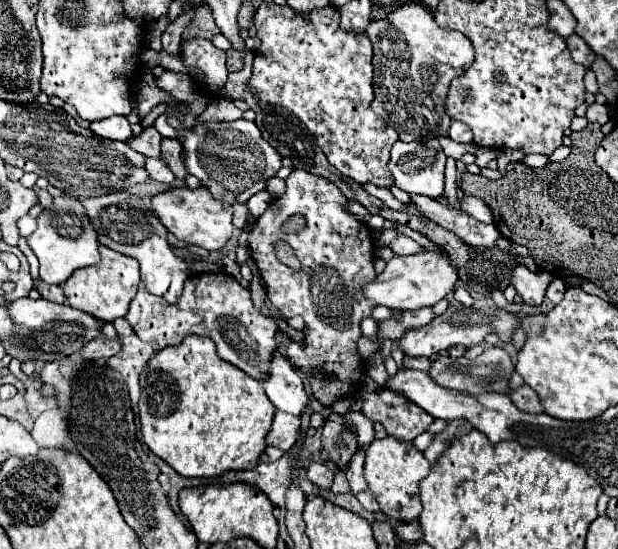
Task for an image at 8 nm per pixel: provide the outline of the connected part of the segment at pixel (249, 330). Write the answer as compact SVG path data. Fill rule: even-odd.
M196 273L184 283L180 301L170 305L164 299L152 295L140 285L130 309L126 313L136 335L150 343L156 351L168 345L180 345L186 335L204 335L216 343L220 359L236 365L250 377L264 381L270 363L270 353L276 349L278 325L264 317L252 303L250 291L244 289L228 273Z

